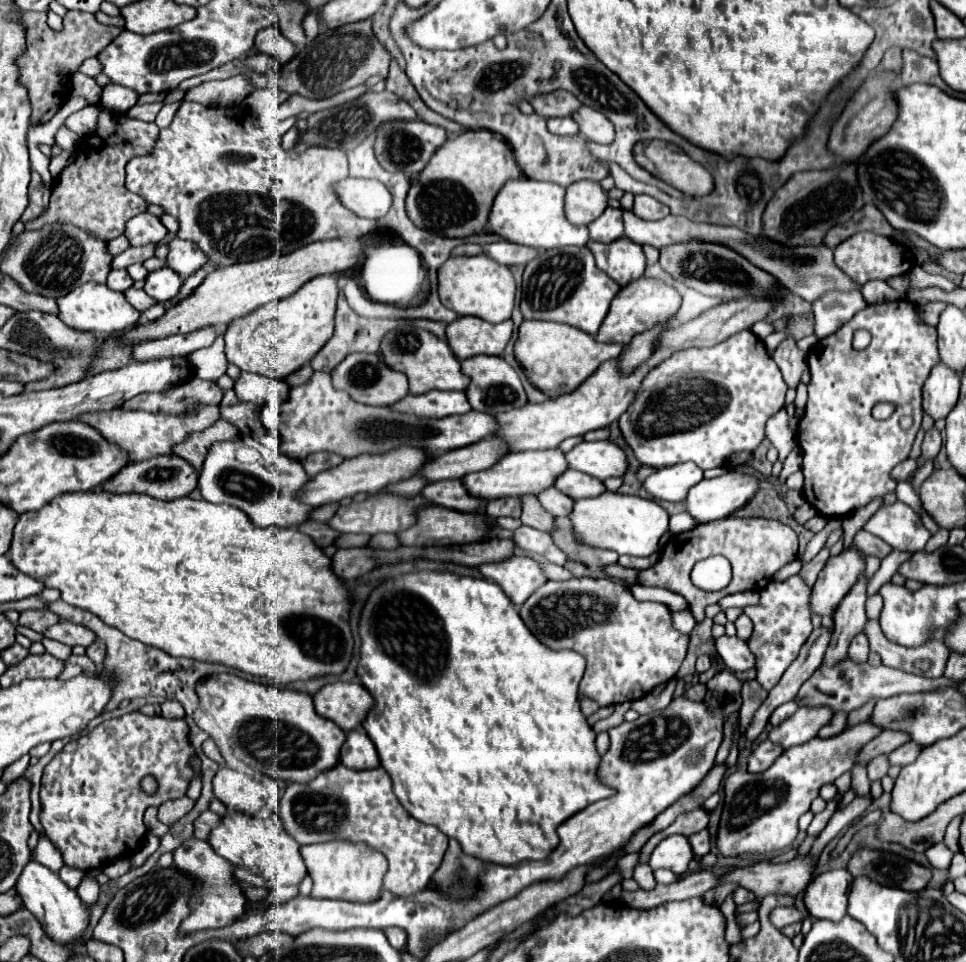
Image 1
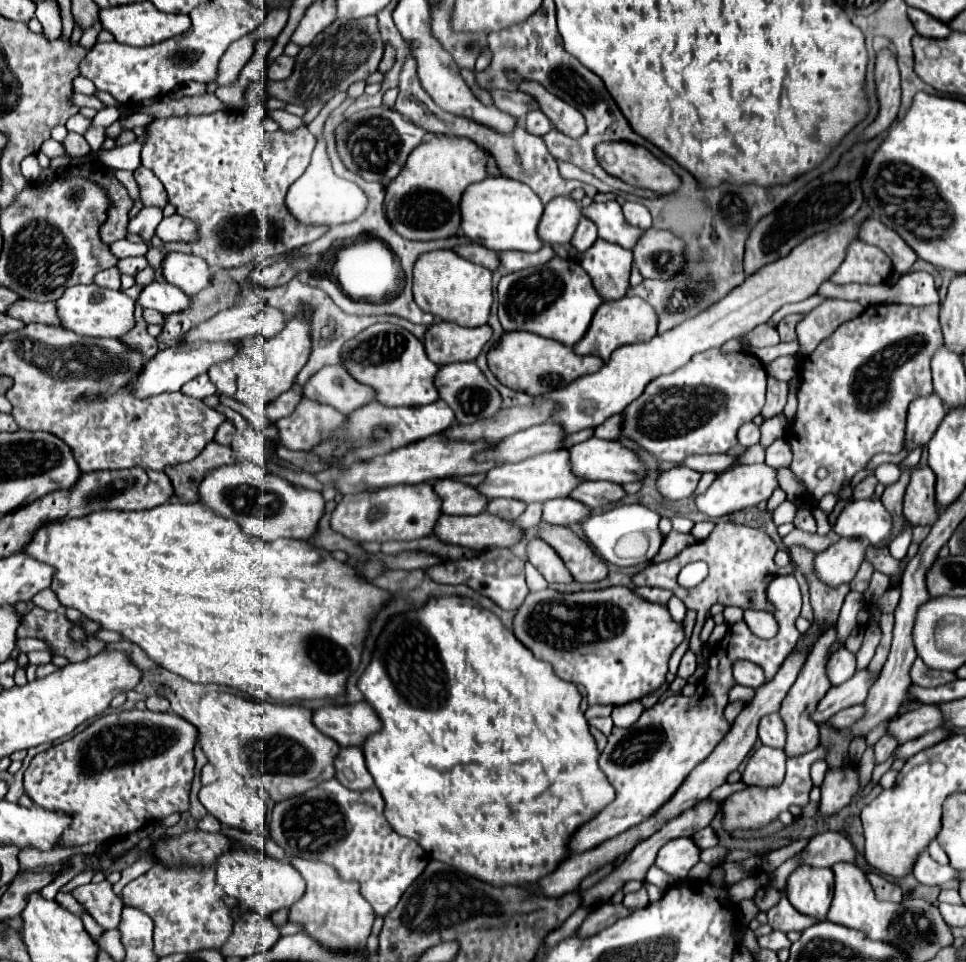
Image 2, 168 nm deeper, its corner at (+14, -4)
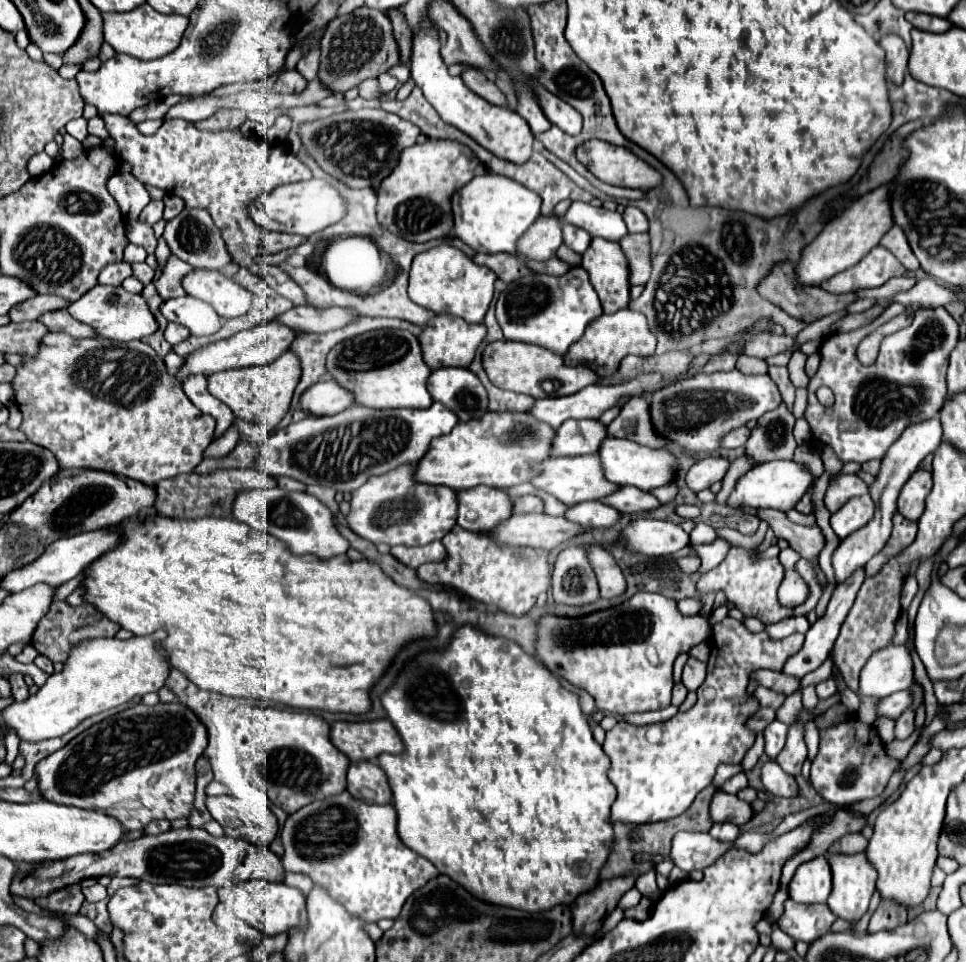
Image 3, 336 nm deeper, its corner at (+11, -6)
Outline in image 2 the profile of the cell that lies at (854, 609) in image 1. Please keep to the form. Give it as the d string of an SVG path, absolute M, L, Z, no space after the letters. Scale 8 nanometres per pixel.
M830 628L826 634L820 636L820 640L814 644L814 652L808 656L808 662L804 664L798 680L794 682L794 686L790 688L788 696L784 698L782 706L780 706L780 716L782 722L786 724L786 746L784 752L786 756L798 756L802 752L810 752L810 748L818 746L820 740L820 732L818 732L818 724L814 724L814 720L810 720L810 712L814 712L814 704L818 704L818 700L822 700L822 696L830 690L830 680L826 678L826 654L828 654L828 646L836 640L836 628Z

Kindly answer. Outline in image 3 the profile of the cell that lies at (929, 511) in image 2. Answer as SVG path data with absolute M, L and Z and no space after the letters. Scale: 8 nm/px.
M917 470L903 486L899 494L899 512L907 520L919 520L925 510L925 498L931 492L933 478L927 470Z

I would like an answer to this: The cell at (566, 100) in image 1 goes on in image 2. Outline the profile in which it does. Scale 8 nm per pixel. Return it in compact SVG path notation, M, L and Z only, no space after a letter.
M494 90L490 92L494 106L510 116L514 116L516 120L522 120L530 110L538 110L538 104L532 96L524 94L524 92L508 92L508 90Z

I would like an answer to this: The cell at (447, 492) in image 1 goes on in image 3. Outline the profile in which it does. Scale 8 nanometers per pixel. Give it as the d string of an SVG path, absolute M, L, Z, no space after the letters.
M475 486L457 492L457 524L471 532L485 532L511 516L511 500L497 488Z

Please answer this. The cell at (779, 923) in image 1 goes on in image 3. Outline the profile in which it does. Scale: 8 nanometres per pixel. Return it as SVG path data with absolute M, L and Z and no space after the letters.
M789 898L785 902L783 916L777 920L777 926L791 938L809 944L813 942L813 938L821 938L821 934L829 932L833 922L835 922L835 914L831 914L827 904L801 906Z

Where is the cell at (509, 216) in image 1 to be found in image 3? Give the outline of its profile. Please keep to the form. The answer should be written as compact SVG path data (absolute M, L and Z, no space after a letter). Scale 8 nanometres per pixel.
M493 172L475 176L457 194L453 194L453 216L455 236L461 238L475 252L487 254L517 254L517 240L541 214L541 196L533 194L523 184L497 176Z

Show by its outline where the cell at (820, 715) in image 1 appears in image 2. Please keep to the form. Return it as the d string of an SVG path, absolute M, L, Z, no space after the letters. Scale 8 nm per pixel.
M868 668L856 672L850 680L846 680L840 686L832 686L828 690L828 694L820 700L816 712L812 714L812 720L816 724L822 724L824 720L828 720L830 716L834 716L834 712L840 712L844 708L850 708L854 704L862 704L874 684L874 680L878 680L878 674L872 674Z

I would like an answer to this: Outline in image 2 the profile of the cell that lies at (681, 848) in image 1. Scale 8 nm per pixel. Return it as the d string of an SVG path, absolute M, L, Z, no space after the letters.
M674 838L658 852L656 864L674 880L686 880L690 868L700 862L700 848L692 838Z

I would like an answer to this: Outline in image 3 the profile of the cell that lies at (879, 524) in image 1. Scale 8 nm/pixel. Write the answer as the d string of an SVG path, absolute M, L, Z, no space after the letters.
M869 494L861 498L851 498L841 510L831 514L831 528L843 540L853 530L867 526L873 520L873 514L875 514L875 502L871 500Z

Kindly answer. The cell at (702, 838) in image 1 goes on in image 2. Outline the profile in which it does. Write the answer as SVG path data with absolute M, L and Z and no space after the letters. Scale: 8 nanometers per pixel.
M708 826L708 828L702 828L702 830L696 832L692 838L694 838L694 842L696 842L702 850L718 844L718 836L716 836L716 832L714 832L710 826Z

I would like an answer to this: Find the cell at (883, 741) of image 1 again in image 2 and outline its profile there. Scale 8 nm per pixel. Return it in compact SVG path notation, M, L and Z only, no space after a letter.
M922 704L922 708L892 720L888 732L894 734L900 744L904 744L930 730L936 730L938 724L942 724L942 712L938 712L938 704Z

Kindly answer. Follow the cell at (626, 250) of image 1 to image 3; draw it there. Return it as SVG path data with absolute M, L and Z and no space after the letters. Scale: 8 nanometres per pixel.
M593 238L581 266L587 270L605 314L613 314L629 304L629 262L617 242Z

